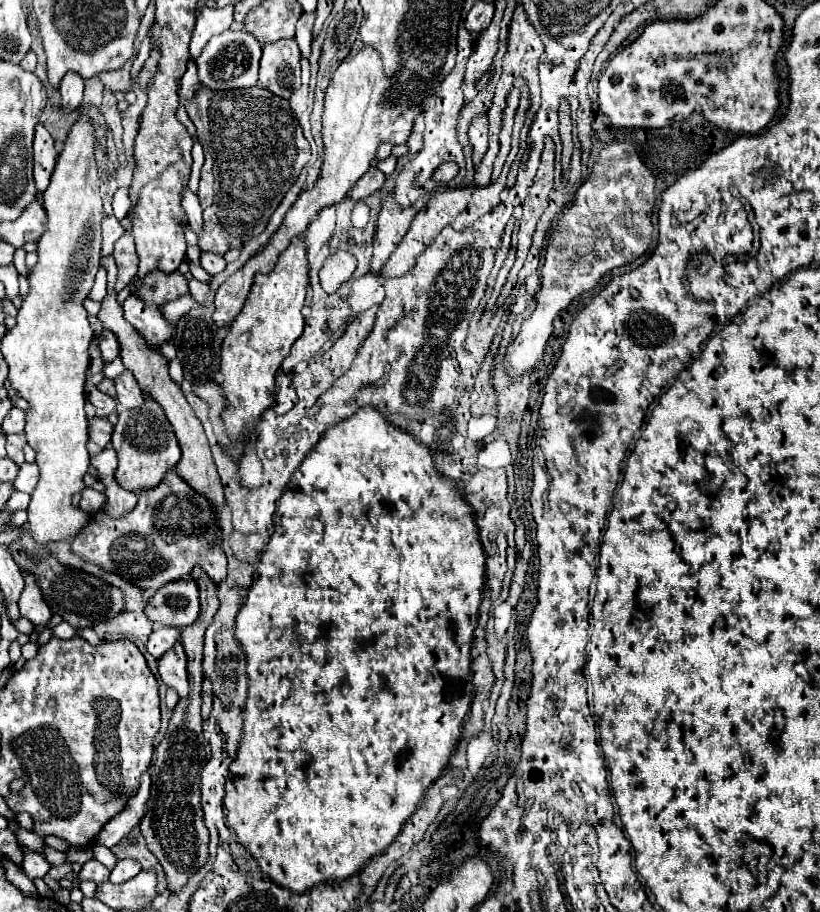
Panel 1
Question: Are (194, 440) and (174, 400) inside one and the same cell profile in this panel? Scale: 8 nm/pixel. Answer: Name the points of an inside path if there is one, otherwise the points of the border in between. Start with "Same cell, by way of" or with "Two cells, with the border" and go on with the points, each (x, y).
Same cell, by way of (180, 422)

